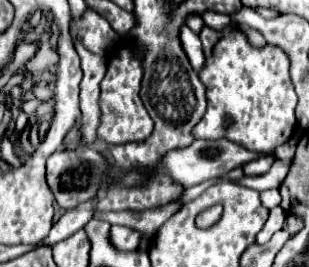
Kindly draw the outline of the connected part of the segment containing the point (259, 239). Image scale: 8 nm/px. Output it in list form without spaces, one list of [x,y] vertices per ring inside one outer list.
[[[282,207],[272,209],[268,221],[266,221],[264,227],[262,227],[262,231],[256,235],[256,243],[266,243],[266,241],[270,241],[270,237],[284,227],[284,221],[286,221],[286,213],[282,211]]]

